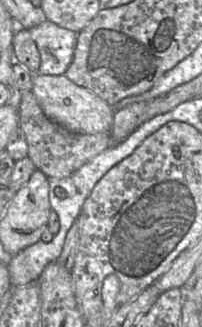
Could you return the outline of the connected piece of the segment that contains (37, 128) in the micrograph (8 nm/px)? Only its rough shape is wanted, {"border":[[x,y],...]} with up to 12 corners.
{"border":[[21,91],[28,158],[48,178],[71,176],[112,145],[109,132],[72,133]]}

